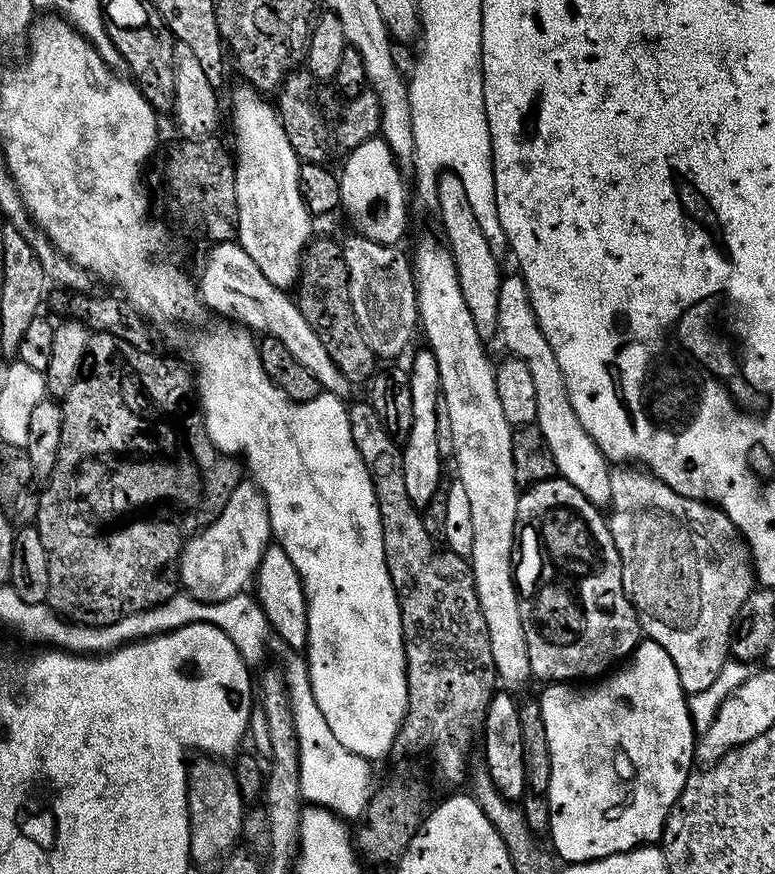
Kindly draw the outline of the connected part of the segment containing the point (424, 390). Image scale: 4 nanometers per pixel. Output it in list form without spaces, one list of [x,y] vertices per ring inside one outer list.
[[[421,350],[412,360],[408,373],[410,398],[412,399],[412,425],[407,436],[402,440],[404,461],[402,470],[406,478],[406,494],[410,494],[410,502],[417,506],[425,506],[439,486],[438,443],[435,430],[437,429],[437,403],[440,395],[440,379],[438,378],[438,362],[434,354]]]

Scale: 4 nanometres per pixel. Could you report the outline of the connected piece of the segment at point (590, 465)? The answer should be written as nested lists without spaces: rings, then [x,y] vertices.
[[[518,274],[505,275],[500,281],[498,294],[498,336],[504,339],[507,351],[516,356],[530,370],[534,381],[534,398],[538,398],[535,425],[542,430],[546,442],[550,446],[550,454],[554,454],[556,471],[578,490],[587,500],[597,506],[608,506],[612,503],[610,494],[609,461],[600,447],[586,434],[582,422],[578,422],[578,414],[574,414],[574,406],[570,406],[570,398],[566,390],[566,382],[562,370],[558,367],[558,358],[554,358],[554,350],[550,350],[550,342],[542,334],[538,322],[534,318],[532,308],[528,304],[526,282]]]

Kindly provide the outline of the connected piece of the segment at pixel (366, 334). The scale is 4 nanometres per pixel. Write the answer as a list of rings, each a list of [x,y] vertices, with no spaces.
[[[352,234],[348,241],[343,241],[342,247],[348,267],[350,302],[366,346],[370,346],[372,355],[377,358],[398,355],[411,342],[412,335],[415,332],[417,335],[420,319],[409,257],[405,253],[403,256],[399,247],[379,244],[359,234]]]

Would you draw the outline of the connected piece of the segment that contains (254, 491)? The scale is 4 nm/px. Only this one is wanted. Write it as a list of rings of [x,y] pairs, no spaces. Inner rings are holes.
[[[241,482],[230,494],[226,506],[216,515],[211,524],[200,529],[194,536],[189,536],[184,542],[178,557],[178,584],[188,595],[199,600],[214,600],[228,602],[231,596],[236,596],[244,587],[253,583],[256,567],[264,549],[269,547],[272,527],[268,521],[268,503],[252,482]]]

